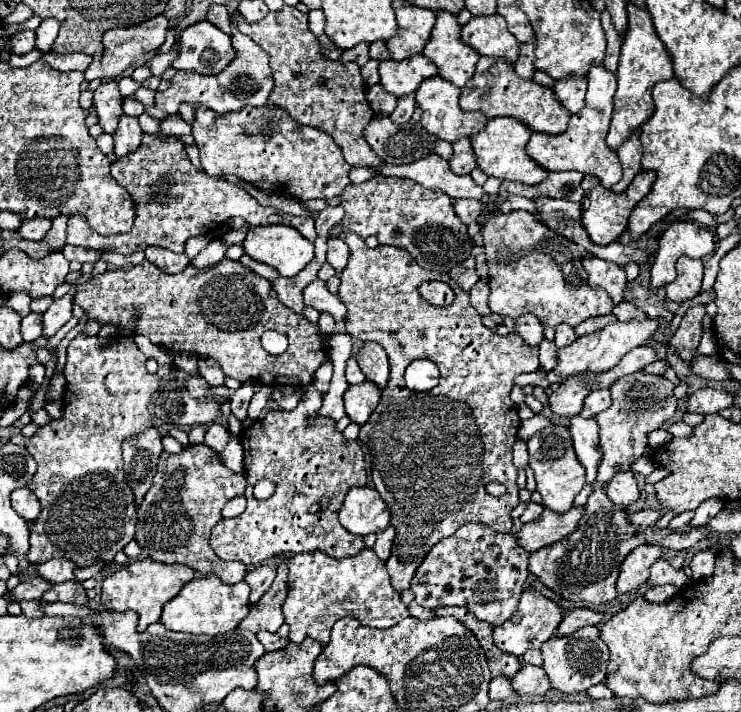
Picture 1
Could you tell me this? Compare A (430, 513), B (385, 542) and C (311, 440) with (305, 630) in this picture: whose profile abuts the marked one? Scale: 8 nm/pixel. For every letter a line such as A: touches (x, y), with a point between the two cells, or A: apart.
A: touches (389, 580)
B: touches (377, 556)
C: touches (327, 554)

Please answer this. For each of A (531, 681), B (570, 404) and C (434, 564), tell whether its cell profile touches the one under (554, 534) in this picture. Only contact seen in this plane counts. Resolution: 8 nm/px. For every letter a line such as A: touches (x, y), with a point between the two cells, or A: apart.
A: apart
B: apart
C: touches (520, 545)

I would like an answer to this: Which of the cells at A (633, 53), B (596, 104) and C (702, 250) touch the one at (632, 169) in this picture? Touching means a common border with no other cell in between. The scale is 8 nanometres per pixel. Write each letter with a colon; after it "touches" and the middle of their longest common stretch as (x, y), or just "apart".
A: touches (627, 140)
B: touches (621, 169)
C: apart

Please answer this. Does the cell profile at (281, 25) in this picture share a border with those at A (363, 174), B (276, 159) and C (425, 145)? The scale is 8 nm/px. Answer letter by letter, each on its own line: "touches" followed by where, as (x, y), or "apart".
A: touches (361, 166)
B: touches (316, 128)
C: touches (367, 142)

